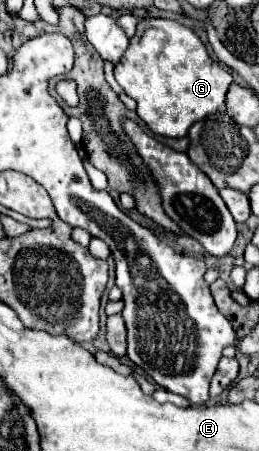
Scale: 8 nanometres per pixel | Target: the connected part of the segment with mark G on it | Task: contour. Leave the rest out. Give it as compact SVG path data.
M145 18L137 24L129 48L115 66L115 80L137 102L137 114L153 134L183 138L191 124L225 104L231 74L211 60L199 36L175 20Z

